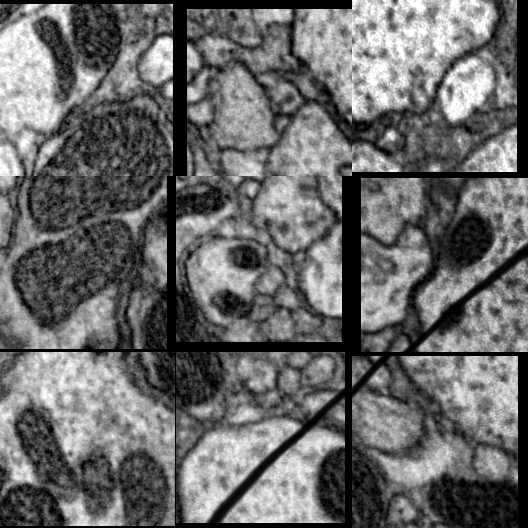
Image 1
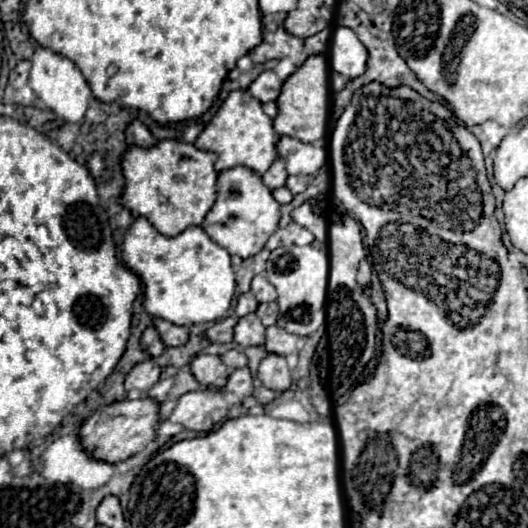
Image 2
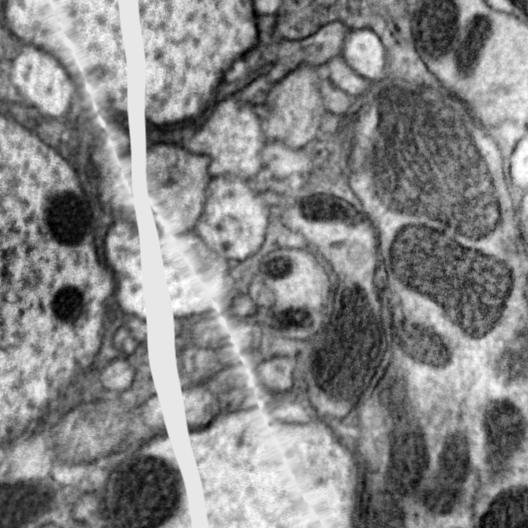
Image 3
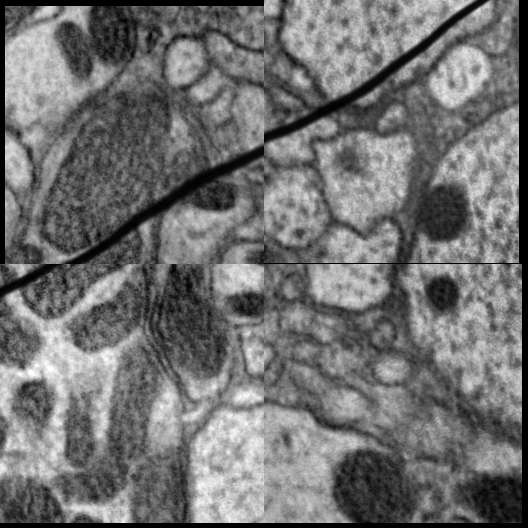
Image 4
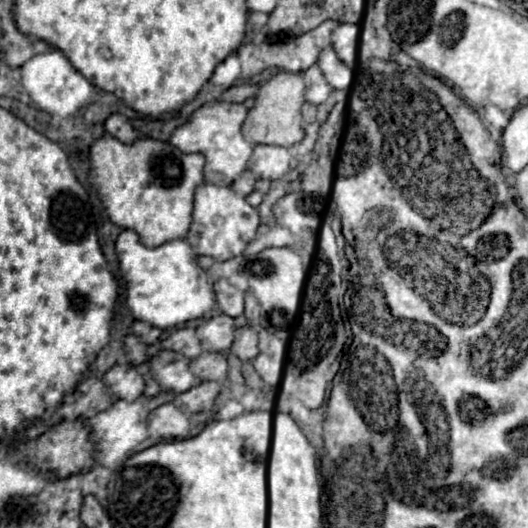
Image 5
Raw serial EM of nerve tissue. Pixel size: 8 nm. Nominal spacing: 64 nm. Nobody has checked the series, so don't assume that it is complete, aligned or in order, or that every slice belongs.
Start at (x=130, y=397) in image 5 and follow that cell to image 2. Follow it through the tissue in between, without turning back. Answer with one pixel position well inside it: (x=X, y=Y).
(x=142, y=375)

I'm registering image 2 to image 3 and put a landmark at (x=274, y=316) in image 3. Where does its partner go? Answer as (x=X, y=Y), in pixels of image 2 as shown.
(x=272, y=313)

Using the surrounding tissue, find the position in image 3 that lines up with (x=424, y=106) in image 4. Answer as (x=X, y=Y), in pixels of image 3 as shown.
(x=79, y=112)

